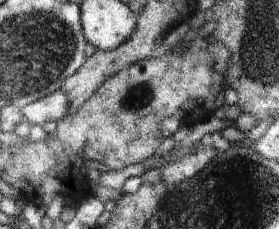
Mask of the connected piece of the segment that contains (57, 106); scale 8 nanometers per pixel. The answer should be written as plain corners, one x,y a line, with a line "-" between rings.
61,88
48,94
37,102
21,108
23,119
32,124
43,125
45,122
58,122
69,112
69,97

